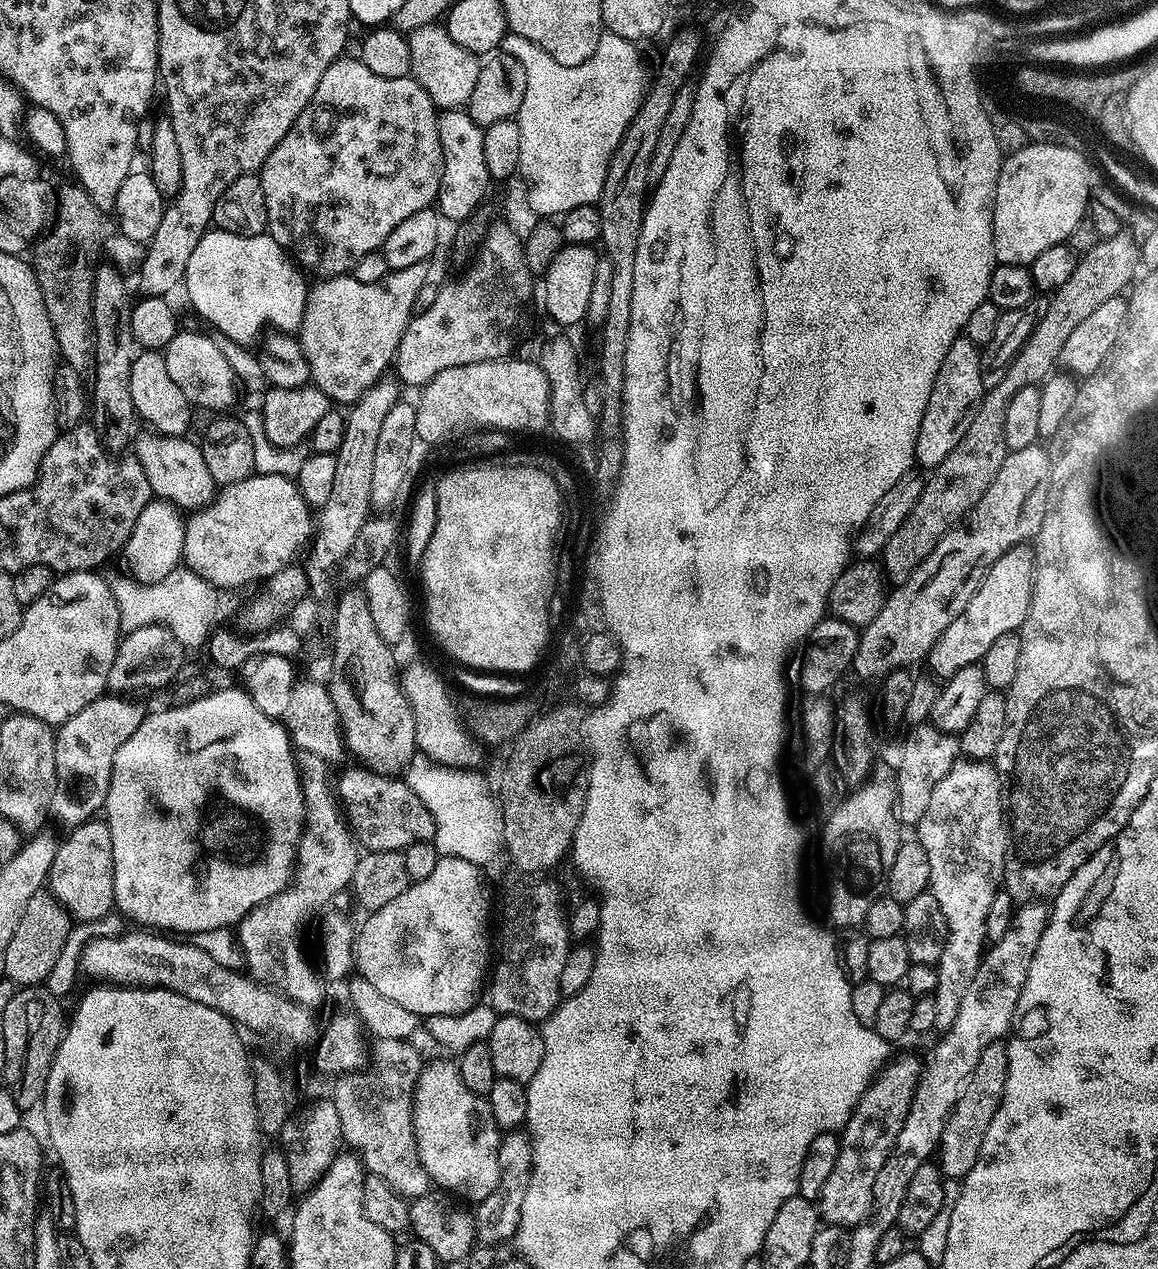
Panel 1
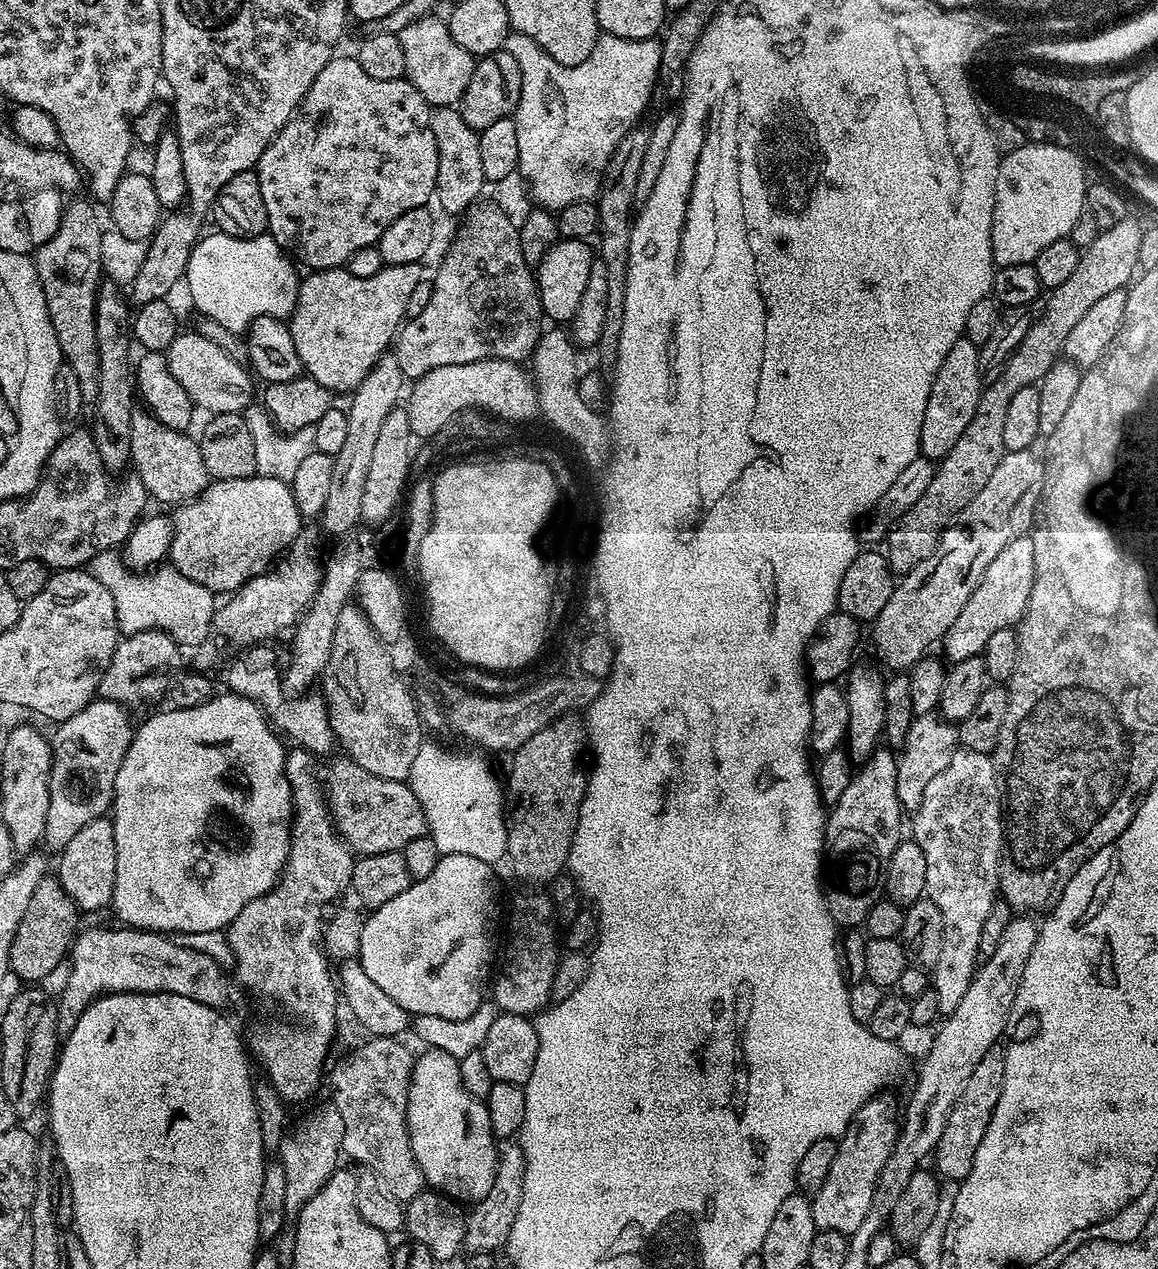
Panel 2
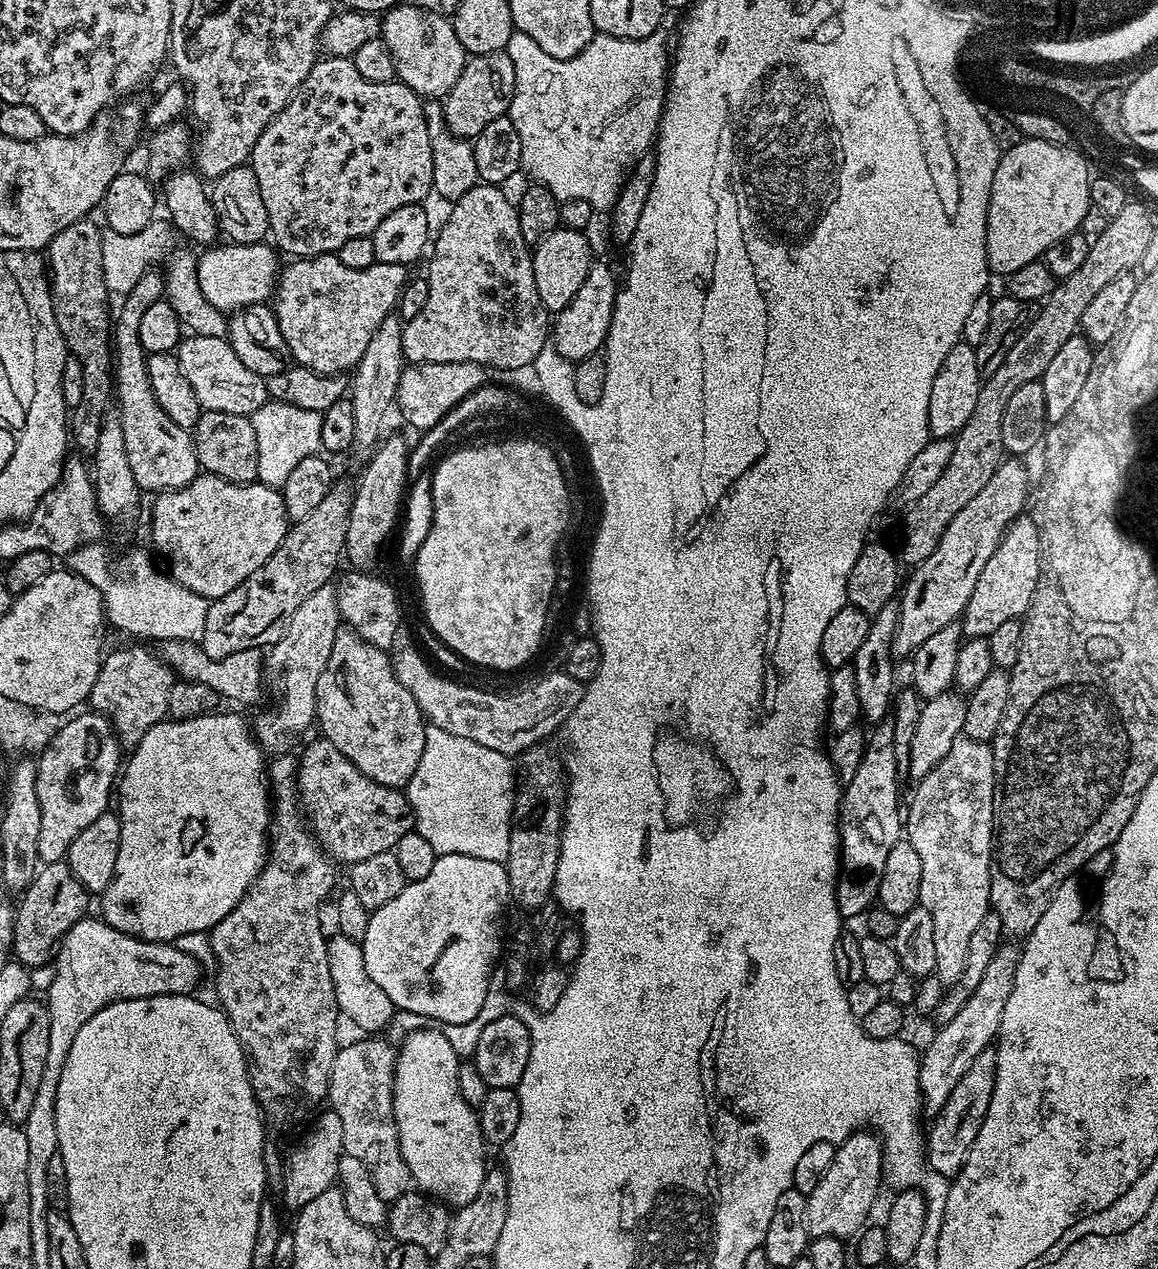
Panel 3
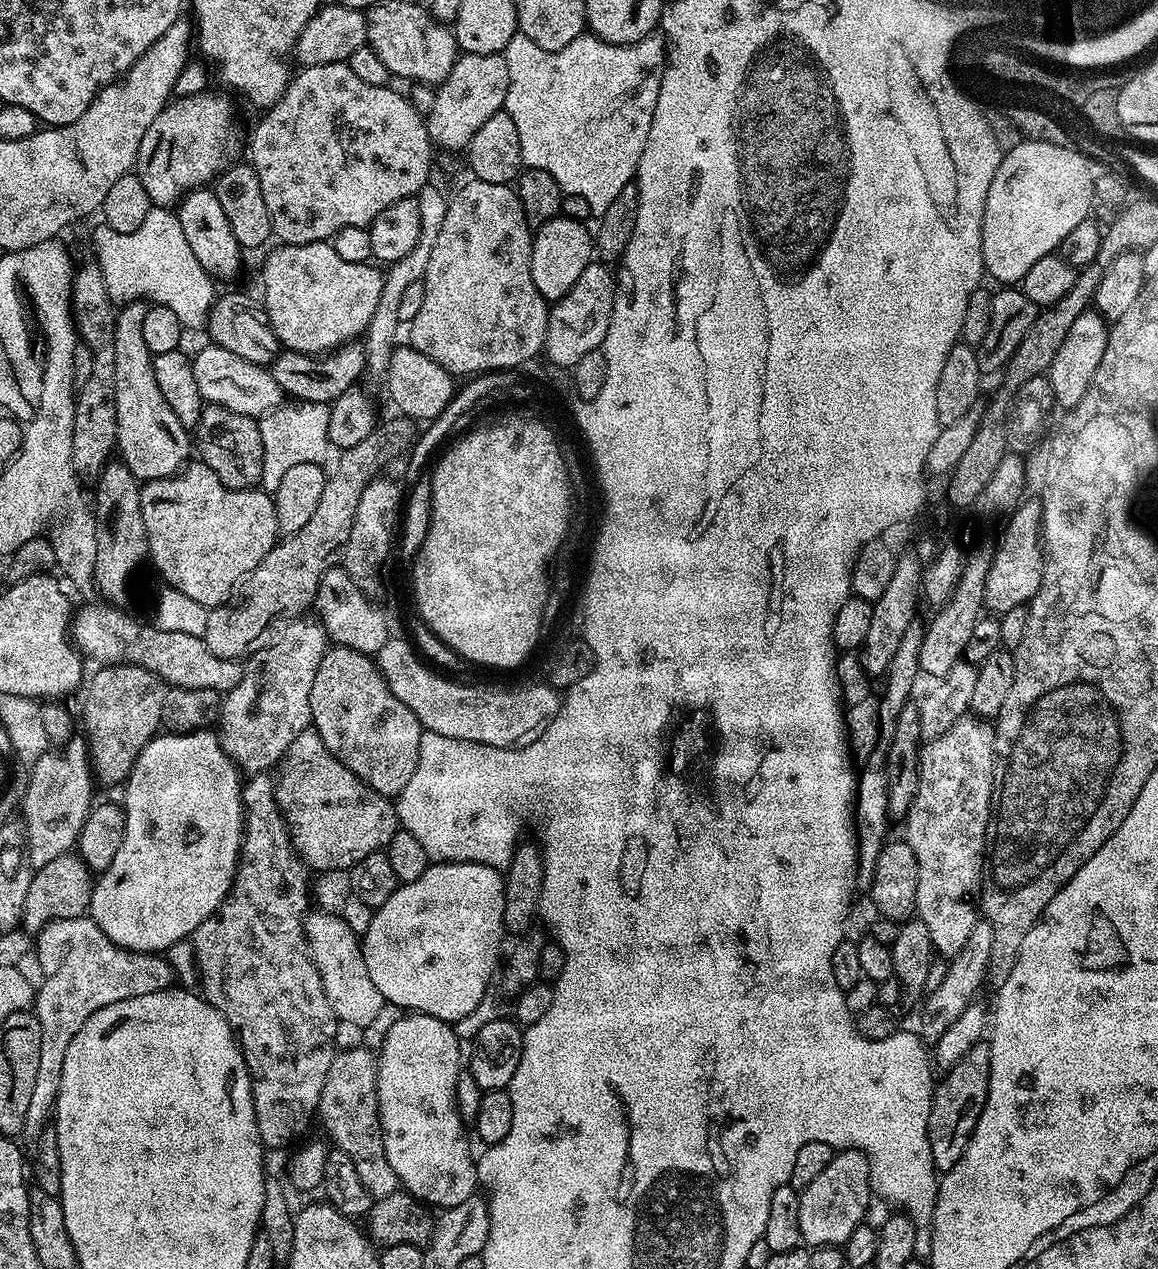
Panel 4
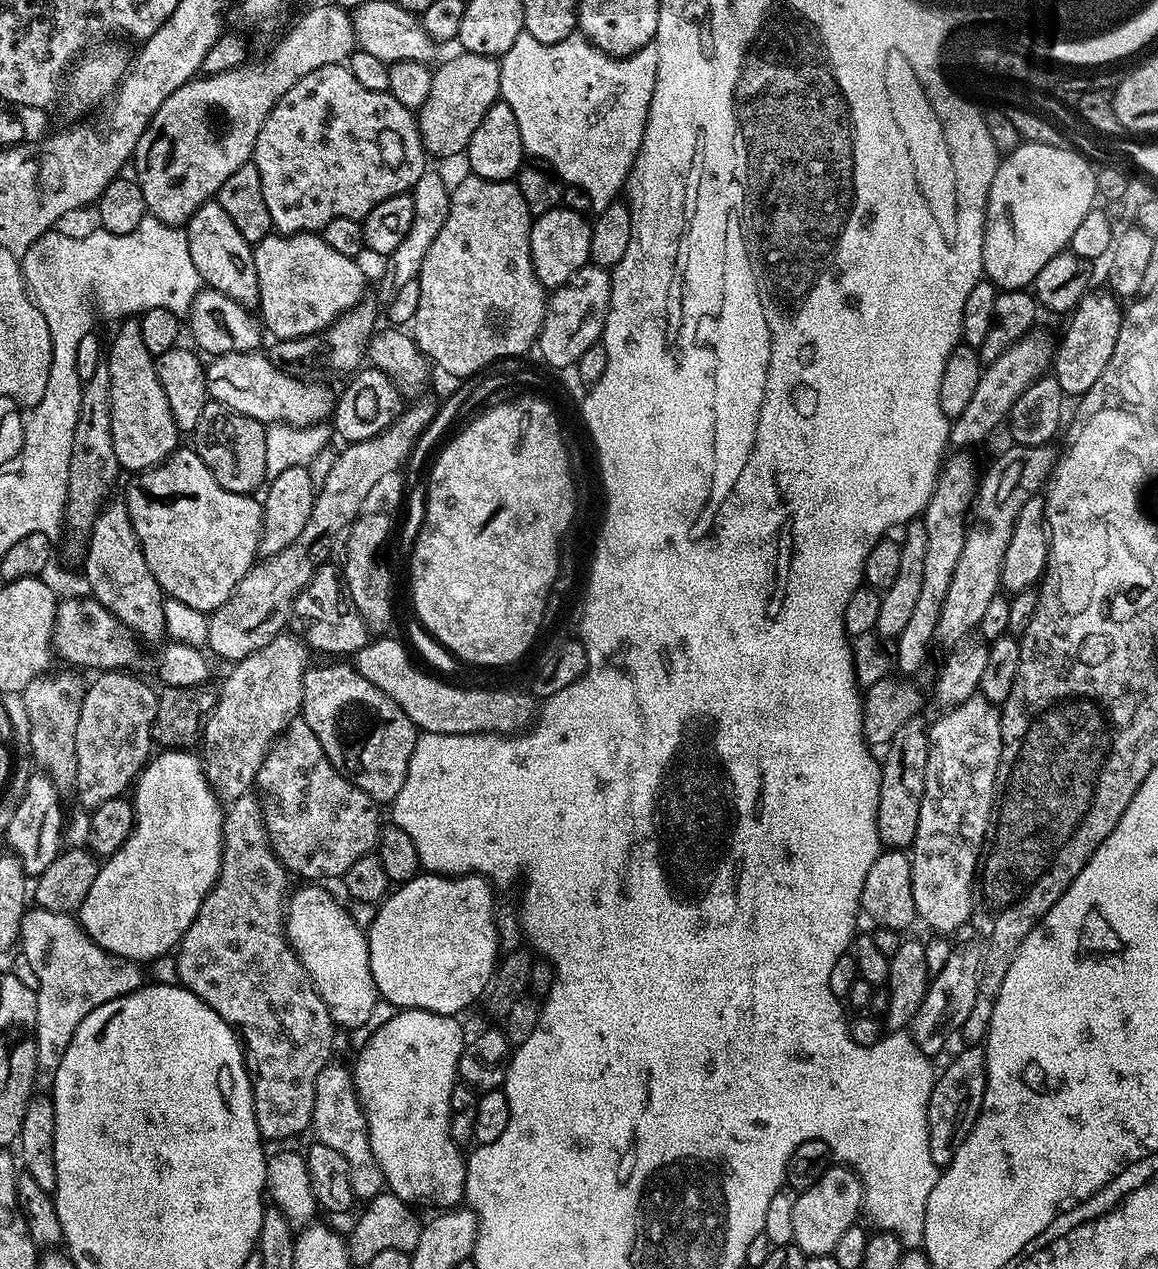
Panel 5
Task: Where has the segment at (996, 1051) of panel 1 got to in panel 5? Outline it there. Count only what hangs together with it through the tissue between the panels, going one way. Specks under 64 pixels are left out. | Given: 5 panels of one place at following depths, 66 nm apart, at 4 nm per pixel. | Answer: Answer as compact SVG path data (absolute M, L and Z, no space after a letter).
M964 1046L961 1052L944 1068L944 1073L935 1077L928 1103L928 1137L930 1154L938 1166L946 1166L958 1154L962 1142L970 1134L974 1122L980 1113L982 1098L986 1090L988 1067L984 1057L984 1048Z

